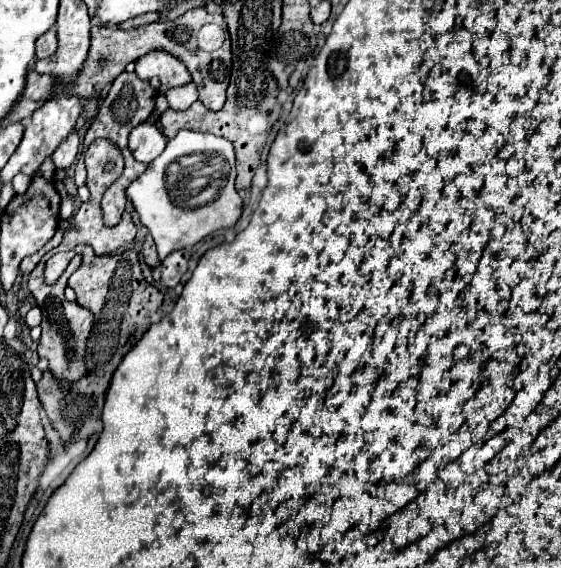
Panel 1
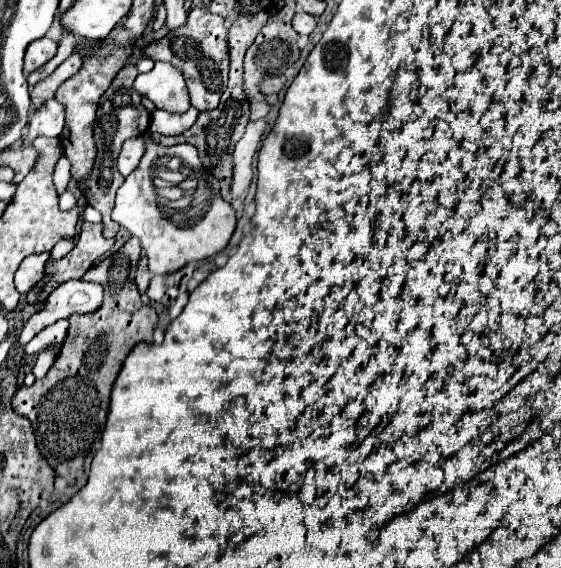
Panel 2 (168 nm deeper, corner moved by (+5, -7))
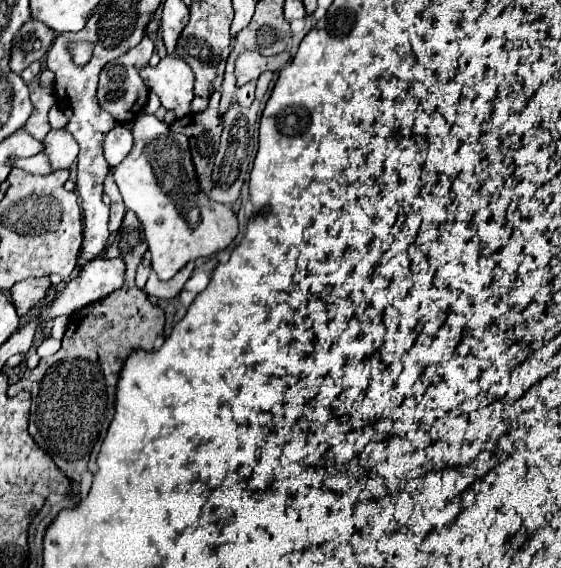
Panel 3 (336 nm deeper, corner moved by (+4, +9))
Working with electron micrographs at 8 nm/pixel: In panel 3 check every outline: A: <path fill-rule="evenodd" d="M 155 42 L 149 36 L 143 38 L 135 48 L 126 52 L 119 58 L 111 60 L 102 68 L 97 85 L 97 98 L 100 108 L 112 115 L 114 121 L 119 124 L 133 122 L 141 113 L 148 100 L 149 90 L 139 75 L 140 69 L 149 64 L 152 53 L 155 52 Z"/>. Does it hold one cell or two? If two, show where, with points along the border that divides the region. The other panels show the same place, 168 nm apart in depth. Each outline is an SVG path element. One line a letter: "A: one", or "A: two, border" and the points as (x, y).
A: one

